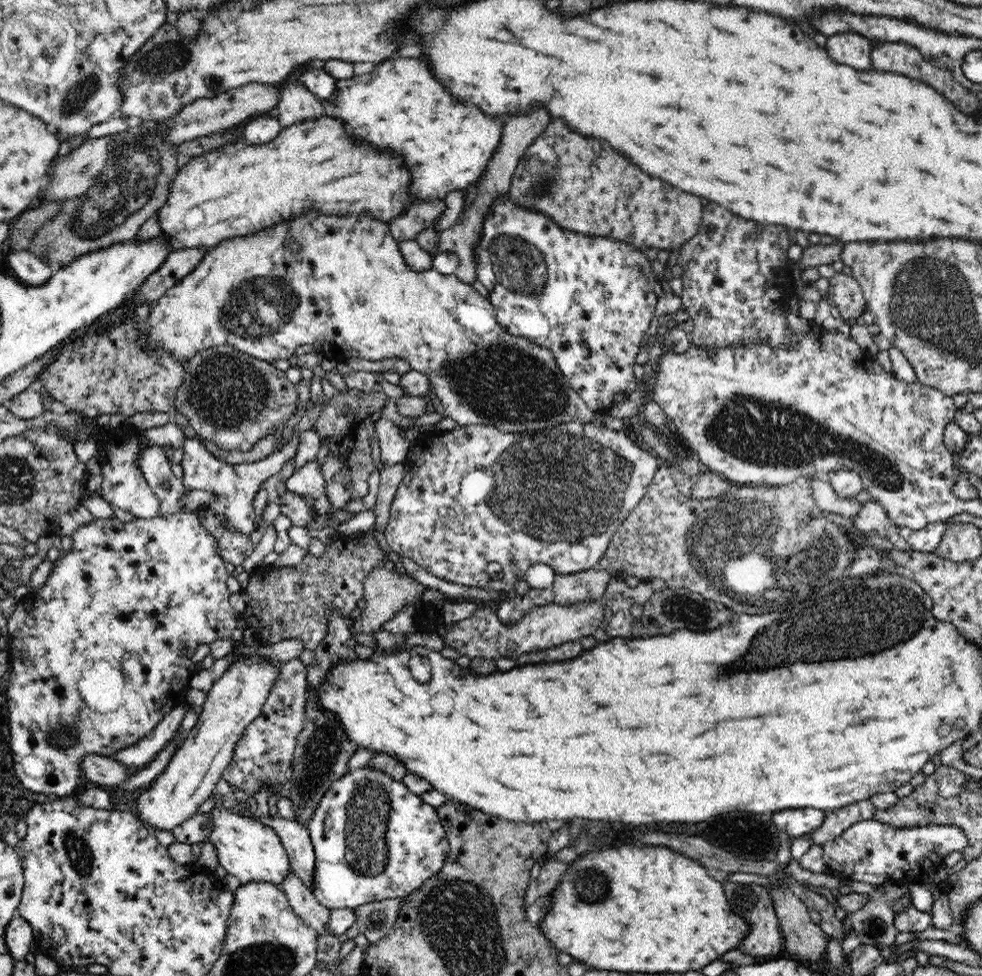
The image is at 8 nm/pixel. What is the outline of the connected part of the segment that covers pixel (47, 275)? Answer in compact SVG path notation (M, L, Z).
M10 250L6 261L12 275L28 285L40 287L52 278L49 266L31 250L22 252Z

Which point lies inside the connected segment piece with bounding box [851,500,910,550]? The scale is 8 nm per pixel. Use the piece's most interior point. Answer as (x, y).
(872, 519)

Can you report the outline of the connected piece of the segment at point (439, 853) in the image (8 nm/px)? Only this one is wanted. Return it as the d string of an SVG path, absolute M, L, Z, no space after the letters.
M362 765L360 768L354 768L352 771L344 774L339 780L332 782L326 794L322 796L321 801L315 806L311 819L308 821L307 828L309 829L314 851L316 852L311 891L318 899L318 902L330 910L336 908L356 908L369 902L403 898L411 892L417 891L428 878L432 878L434 874L440 872L440 869L451 857L452 852L451 844L447 839L444 827L438 818L438 813L435 811L435 808L428 803L424 803L420 795L410 793L410 790L404 786L402 780L394 780L391 774L387 774L384 769L378 769L378 767L372 767L372 765Z

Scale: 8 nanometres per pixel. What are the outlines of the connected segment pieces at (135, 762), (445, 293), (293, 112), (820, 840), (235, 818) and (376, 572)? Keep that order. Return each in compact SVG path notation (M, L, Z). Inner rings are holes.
M183 703L180 704L174 708L174 711L168 712L149 736L108 758L113 758L129 768L147 766L177 736L177 733L181 732L182 723L187 714L186 709Z
M306 214L294 222L276 223L252 235L230 238L220 242L202 258L202 262L198 264L197 268L194 268L186 278L182 278L178 284L169 288L164 296L157 301L147 319L137 326L137 342L141 342L141 348L147 348L149 352L156 352L156 350L163 354L167 352L183 365L188 364L188 361L194 355L198 355L200 351L222 345L233 346L250 356L268 362L276 359L288 359L298 346L304 346L304 344L313 344L323 357L338 362L358 357L371 361L396 357L409 362L411 370L428 377L431 390L438 396L438 400L444 407L445 416L455 420L458 425L463 427L486 425L496 427L502 432L515 433L547 430L550 427L570 422L604 426L596 416L598 412L592 410L561 375L560 368L557 367L552 356L552 351L532 344L528 342L528 339L508 334L504 326L501 326L496 320L494 308L489 300L479 294L472 285L461 282L455 274L444 275L434 269L426 270L426 272L411 271L402 257L399 242L395 240L395 237L392 237L389 223L369 218L368 215ZM291 245L300 245L300 250L293 252L290 250Z
M291 79L282 87L279 104L275 106L278 112L277 121L281 128L296 124L298 121L316 120L325 116L323 101L307 88L299 79Z
M866 799L840 810L824 811L824 822L814 832L807 834L806 838L811 838L812 842L823 846L825 842L840 836L840 833L852 824L872 819L875 810L873 804Z
M220 804L214 806L209 816L212 821L206 826L206 840L216 847L219 864L227 870L227 874L236 876L242 885L266 882L278 886L281 890L281 882L291 872L291 865L287 850L284 849L283 841L275 829L253 818L239 815L238 812L226 809Z
M376 568L372 569L364 579L364 602L365 606L362 609L362 613L359 617L356 617L350 623L351 633L373 633L376 629L379 629L384 622L392 620L404 606L412 604L417 606L421 601L424 585L418 583L410 573L407 573L404 577L394 570Z

